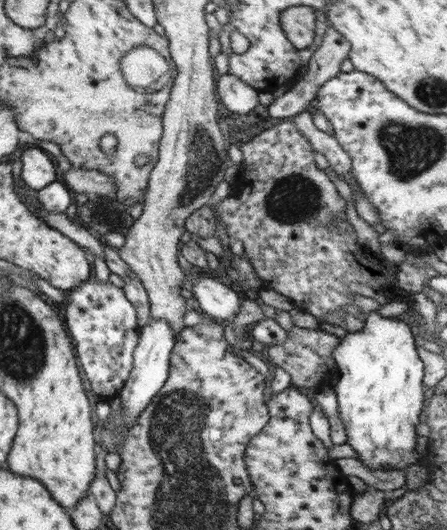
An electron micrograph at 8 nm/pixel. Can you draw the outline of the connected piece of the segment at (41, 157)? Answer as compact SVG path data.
M28 145L19 158L22 162L21 178L34 191L45 188L57 178L57 170L47 152L37 145Z

